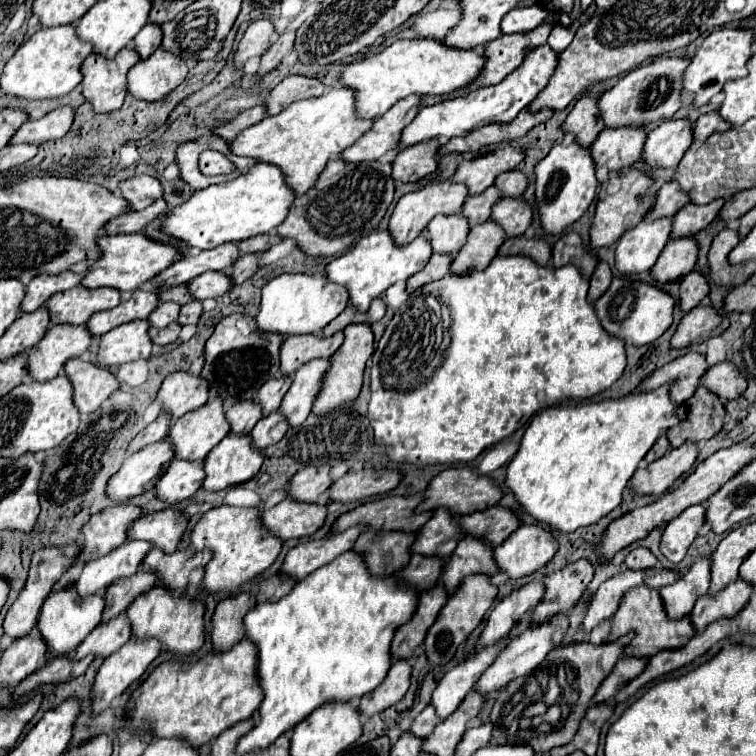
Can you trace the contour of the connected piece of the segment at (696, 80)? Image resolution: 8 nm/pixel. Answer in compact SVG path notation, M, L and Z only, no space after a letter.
M716 29L716 31L712 31L704 39L698 53L692 57L692 63L684 73L684 91L690 89L696 95L694 107L706 105L712 99L712 95L722 91L722 87L728 79L746 77L748 75L746 63L752 57L752 53L754 53L754 31L752 29Z

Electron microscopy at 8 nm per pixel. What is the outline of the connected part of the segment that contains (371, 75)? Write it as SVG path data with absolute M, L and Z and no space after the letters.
M400 39L380 53L350 63L338 75L338 83L354 91L354 111L360 119L384 115L406 95L446 95L474 81L484 65L480 49L454 49L436 39Z

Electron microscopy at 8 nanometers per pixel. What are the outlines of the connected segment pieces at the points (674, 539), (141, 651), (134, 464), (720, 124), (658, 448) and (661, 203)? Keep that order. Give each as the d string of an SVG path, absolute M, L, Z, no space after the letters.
M692 505L664 527L660 551L668 561L680 563L684 559L698 529L704 525L704 517L706 517L706 507Z
M130 639L122 649L106 657L94 683L94 713L106 709L114 697L138 681L160 651L162 643L156 639Z
M164 439L146 445L142 451L132 453L124 461L122 469L110 479L108 495L116 503L126 503L130 497L152 489L154 483L166 473L172 459L174 451L170 451L170 443L164 443Z
M712 111L712 113L706 113L702 115L696 123L694 123L694 141L706 141L712 133L720 133L720 131L728 131L730 123L726 123L718 111Z
M662 435L658 439L658 443L654 443L654 447L652 447L652 449L646 453L646 457L644 457L644 459L646 459L648 463L656 461L656 459L660 459L660 457L662 457L662 455L668 451L668 447L670 447L670 443L668 443L668 437L666 437L666 435Z
M672 179L672 181L662 185L662 189L658 191L658 201L646 217L648 219L658 219L658 217L676 215L686 203L690 203L690 197L686 197L686 191L682 191L678 187L678 181Z

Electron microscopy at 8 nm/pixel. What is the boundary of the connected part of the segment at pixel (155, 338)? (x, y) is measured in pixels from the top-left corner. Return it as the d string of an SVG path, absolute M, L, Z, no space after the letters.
M176 321L170 323L164 329L150 327L150 339L152 339L154 345L170 345L170 343L174 343L178 339L178 333L180 333L180 325Z

